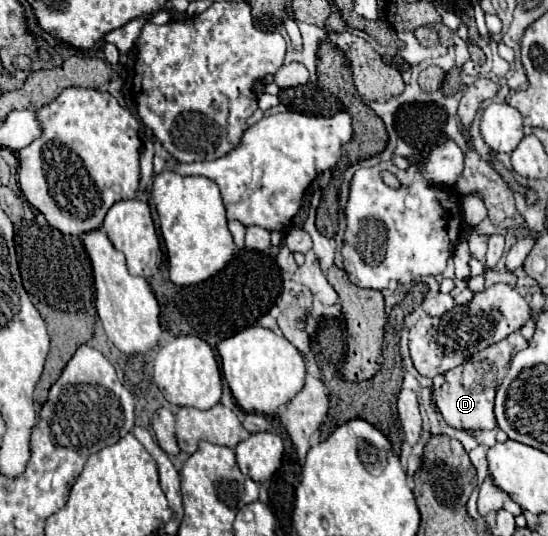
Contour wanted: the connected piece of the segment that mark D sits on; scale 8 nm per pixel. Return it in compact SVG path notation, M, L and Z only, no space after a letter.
M515 332L513 336L501 340L499 344L489 346L485 352L479 352L477 356L473 356L473 364L475 364L477 372L475 372L475 378L471 384L463 378L465 376L463 368L455 368L453 372L447 372L445 384L441 386L439 392L435 392L435 404L437 404L443 420L457 430L493 430L493 428L497 428L495 414L493 414L497 386L501 384L501 380L505 378L505 374L509 370L511 356L515 356L525 346L527 346L527 340L521 336L521 332Z

